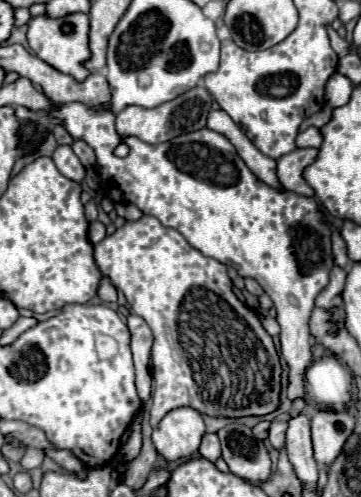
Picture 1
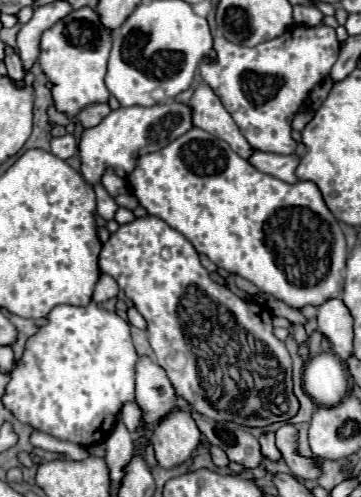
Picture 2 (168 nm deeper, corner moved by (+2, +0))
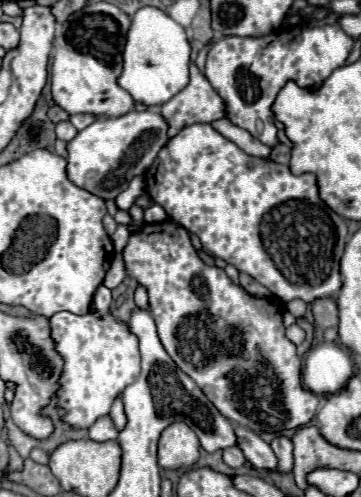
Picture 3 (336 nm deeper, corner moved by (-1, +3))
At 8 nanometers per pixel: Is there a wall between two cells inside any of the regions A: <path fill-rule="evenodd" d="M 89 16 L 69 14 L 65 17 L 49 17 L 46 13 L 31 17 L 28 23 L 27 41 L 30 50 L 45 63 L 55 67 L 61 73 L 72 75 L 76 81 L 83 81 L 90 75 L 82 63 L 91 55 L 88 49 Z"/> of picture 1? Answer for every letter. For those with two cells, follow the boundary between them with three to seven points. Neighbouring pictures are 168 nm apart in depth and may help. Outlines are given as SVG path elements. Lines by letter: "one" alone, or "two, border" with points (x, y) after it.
A: one

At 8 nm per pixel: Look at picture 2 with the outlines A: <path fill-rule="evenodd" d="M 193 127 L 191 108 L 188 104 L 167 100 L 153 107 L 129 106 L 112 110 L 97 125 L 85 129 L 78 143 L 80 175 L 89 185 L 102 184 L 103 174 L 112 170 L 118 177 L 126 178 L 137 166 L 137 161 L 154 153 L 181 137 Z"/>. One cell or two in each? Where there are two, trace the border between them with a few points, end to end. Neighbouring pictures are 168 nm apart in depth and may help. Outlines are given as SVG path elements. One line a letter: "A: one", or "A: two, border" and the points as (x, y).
A: one

